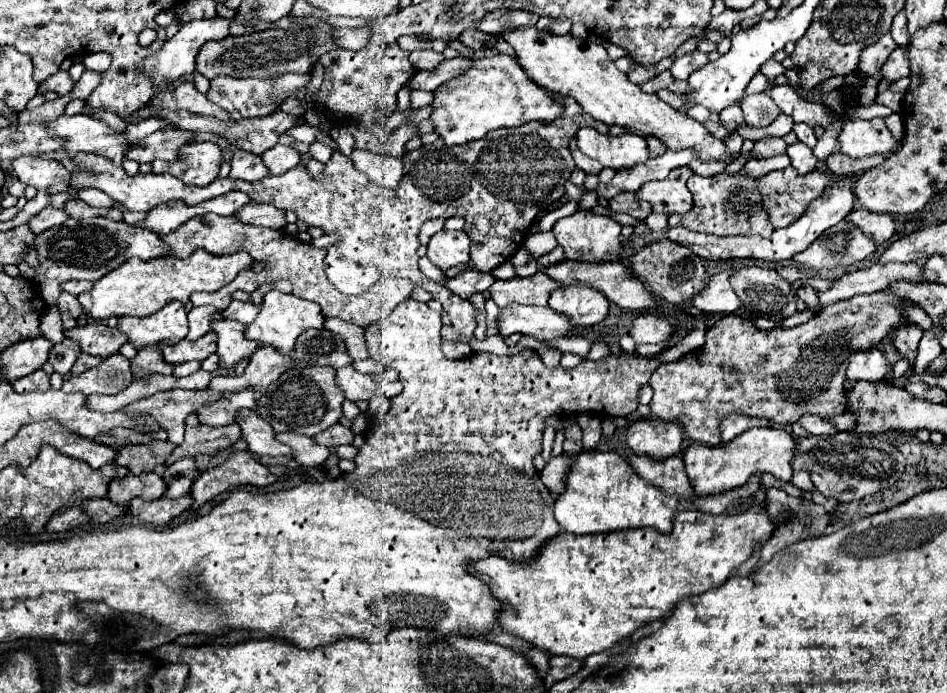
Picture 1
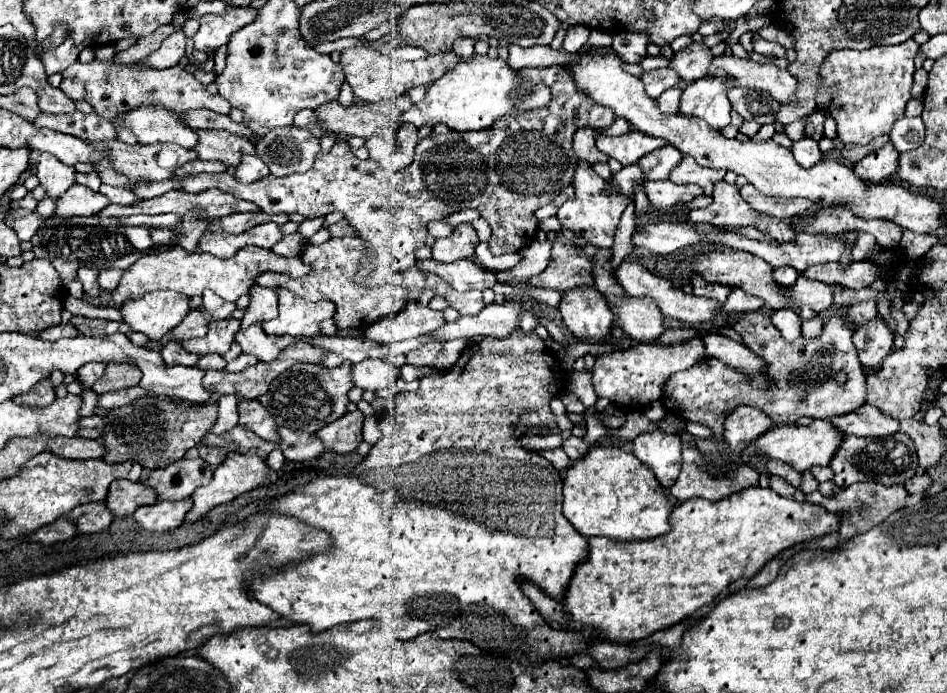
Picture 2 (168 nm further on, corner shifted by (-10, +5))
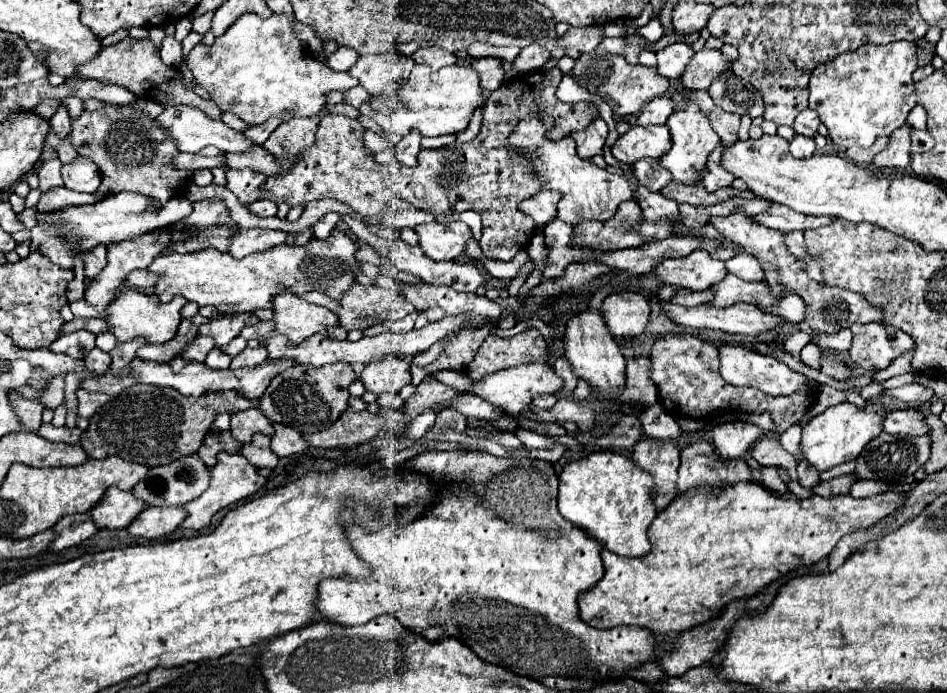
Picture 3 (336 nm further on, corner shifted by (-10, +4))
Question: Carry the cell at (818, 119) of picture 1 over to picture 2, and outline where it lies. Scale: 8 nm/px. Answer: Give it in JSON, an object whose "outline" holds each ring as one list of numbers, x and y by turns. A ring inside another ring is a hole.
{"outline":[[721,56,713,58,713,66,707,70,707,76,713,74,713,70,717,68,727,70,737,86,769,92,781,104,791,104,797,100,797,80,787,70,781,70,775,64,759,64,747,58]]}

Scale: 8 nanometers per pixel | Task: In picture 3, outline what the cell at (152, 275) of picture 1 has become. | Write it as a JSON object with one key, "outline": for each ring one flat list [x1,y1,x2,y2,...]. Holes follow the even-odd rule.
{"outline":[[333,229,327,239,311,239,305,247,277,245,263,253,253,253,235,259,231,253,217,249,201,249,193,253,159,255,149,271,159,275,155,293,161,301,171,301,175,295,197,303,199,307,213,305,217,313,245,313,255,309,271,309,273,297,283,291,305,293,317,289,331,299,341,299,361,273,361,263,355,259,357,245,343,231]]}

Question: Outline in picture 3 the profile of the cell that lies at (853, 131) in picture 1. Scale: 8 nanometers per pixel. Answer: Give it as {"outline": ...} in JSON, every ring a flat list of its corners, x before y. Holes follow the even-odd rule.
{"outline":[[909,41,887,45,865,43,857,51,839,55,819,65,809,81,809,109,817,109,835,145,849,149,853,145,871,147,877,137,899,129,915,107,913,71,917,69,917,47]]}

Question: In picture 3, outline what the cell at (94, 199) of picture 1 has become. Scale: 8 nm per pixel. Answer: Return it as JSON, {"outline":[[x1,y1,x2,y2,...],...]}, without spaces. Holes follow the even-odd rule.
{"outline":[[77,155,73,163,63,165,63,179,67,189,83,193,95,193,97,187,101,185,101,173,97,165,81,155]]}

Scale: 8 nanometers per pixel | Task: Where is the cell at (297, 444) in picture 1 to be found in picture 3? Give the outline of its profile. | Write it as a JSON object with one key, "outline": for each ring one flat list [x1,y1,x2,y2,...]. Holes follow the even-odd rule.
{"outline":[[273,423,273,429,275,429,275,433,271,435,271,449,275,455,289,457,289,455,303,453,309,447,309,445,305,445,303,435,299,431,293,431,293,427]]}

